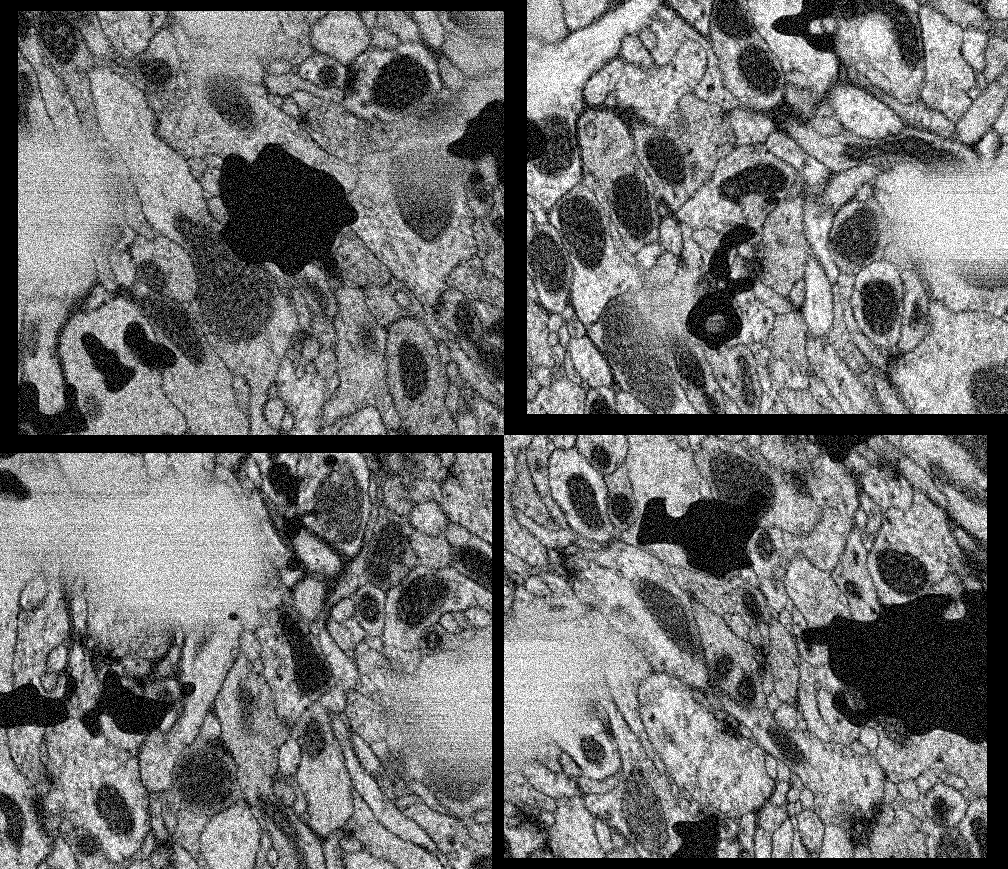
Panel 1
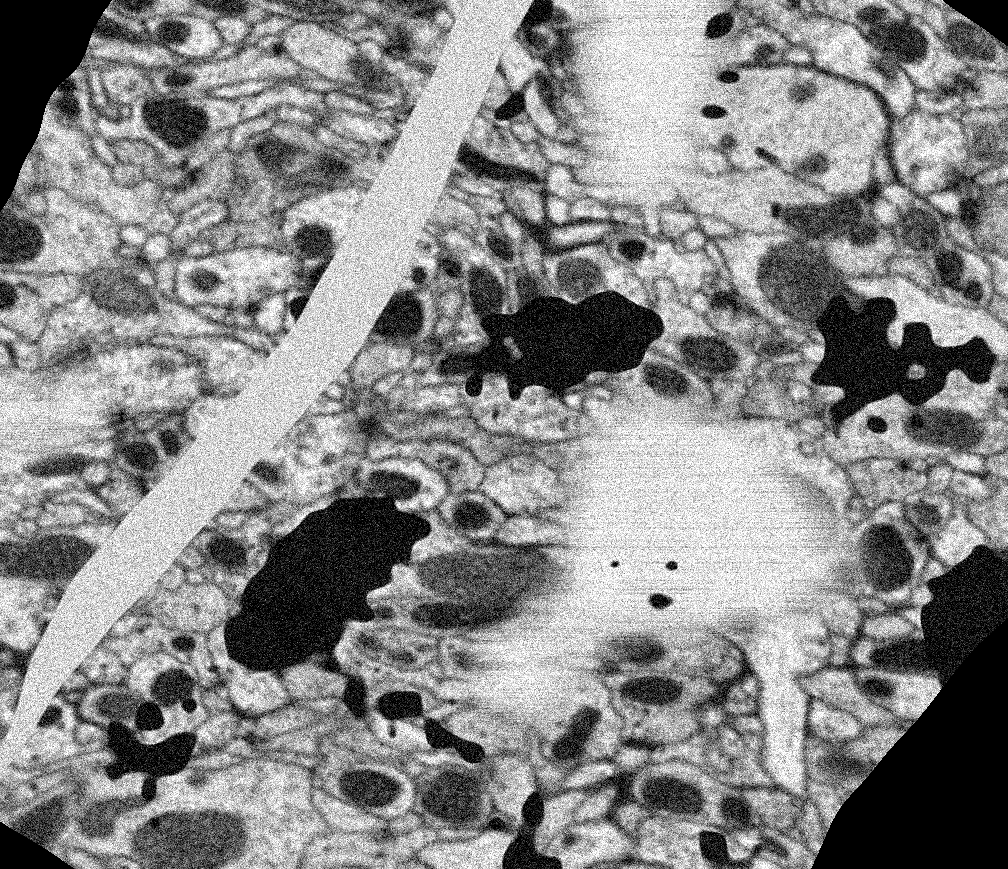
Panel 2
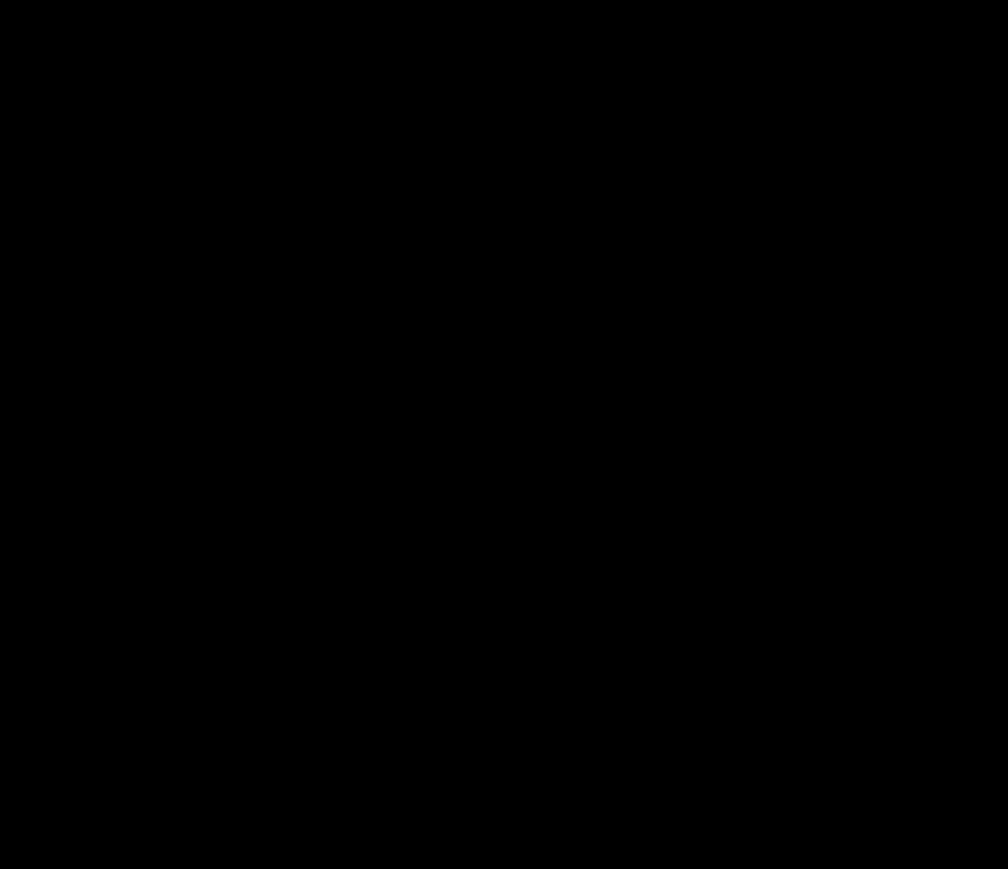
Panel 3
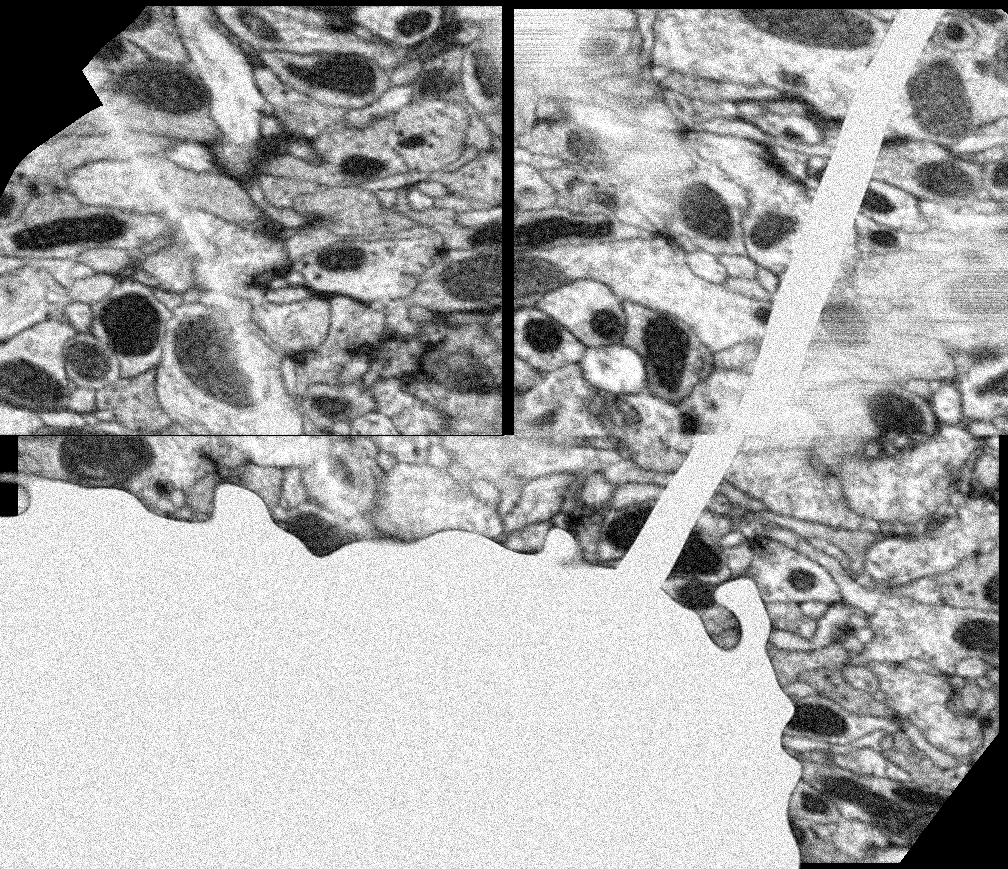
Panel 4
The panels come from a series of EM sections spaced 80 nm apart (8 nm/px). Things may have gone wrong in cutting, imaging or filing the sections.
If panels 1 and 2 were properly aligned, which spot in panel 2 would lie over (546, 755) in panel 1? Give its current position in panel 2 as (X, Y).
(223, 231)

